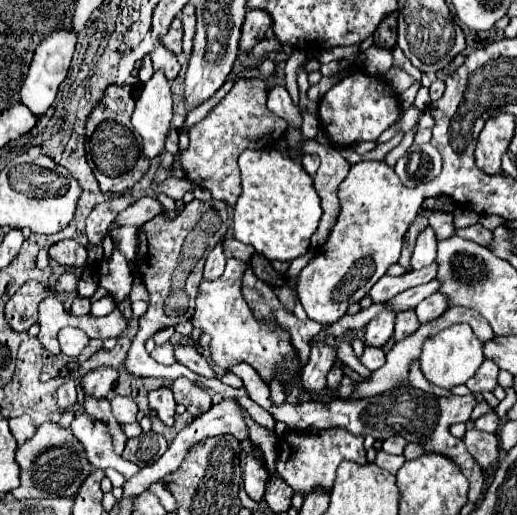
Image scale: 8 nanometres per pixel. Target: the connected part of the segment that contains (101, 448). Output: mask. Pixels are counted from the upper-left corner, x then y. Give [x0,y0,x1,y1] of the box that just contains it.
[71,410,139,480]

